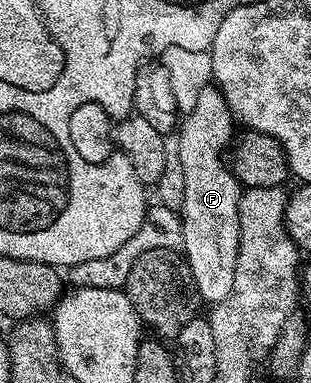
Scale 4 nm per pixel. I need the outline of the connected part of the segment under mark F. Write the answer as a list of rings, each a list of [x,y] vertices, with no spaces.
[[[209,86],[201,90],[201,98],[197,98],[197,106],[182,117],[177,128],[179,137],[179,157],[181,170],[185,173],[185,198],[181,209],[183,221],[183,246],[181,255],[185,267],[191,274],[191,282],[195,285],[198,299],[207,306],[220,304],[229,298],[229,290],[233,290],[233,274],[237,266],[237,250],[239,249],[239,200],[245,188],[234,175],[225,159],[225,153],[232,147],[236,121],[227,108],[218,88]]]

